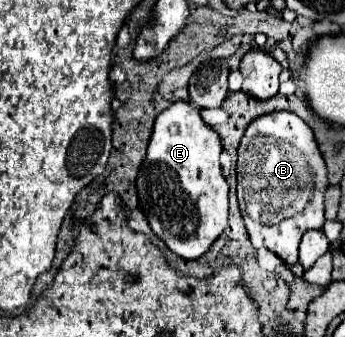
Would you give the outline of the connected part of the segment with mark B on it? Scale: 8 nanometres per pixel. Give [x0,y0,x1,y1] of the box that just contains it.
[238,111,328,265]

